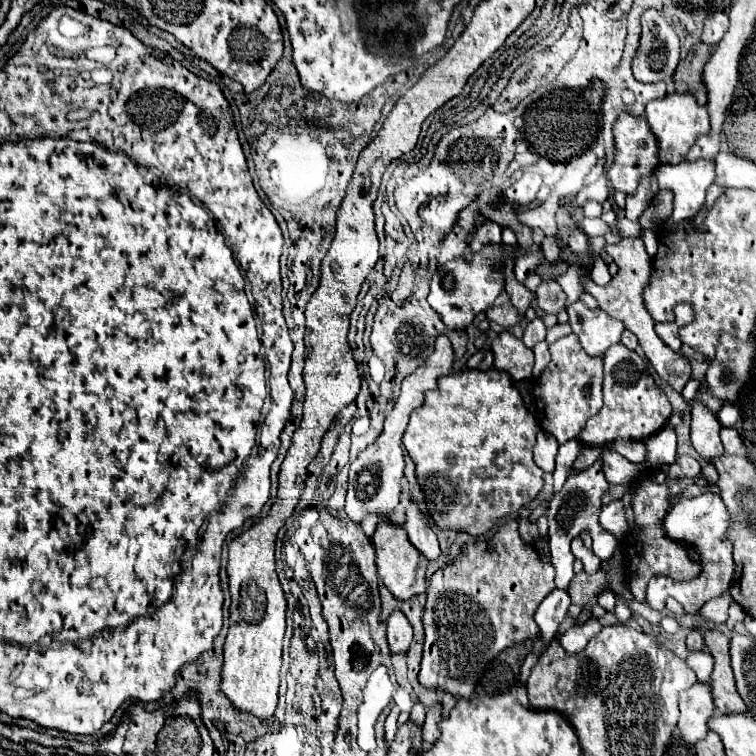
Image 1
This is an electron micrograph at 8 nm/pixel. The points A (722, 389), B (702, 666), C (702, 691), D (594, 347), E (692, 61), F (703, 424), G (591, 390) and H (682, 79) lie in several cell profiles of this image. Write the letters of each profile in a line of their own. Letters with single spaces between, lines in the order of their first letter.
A
B
C
D
E H
F
G

